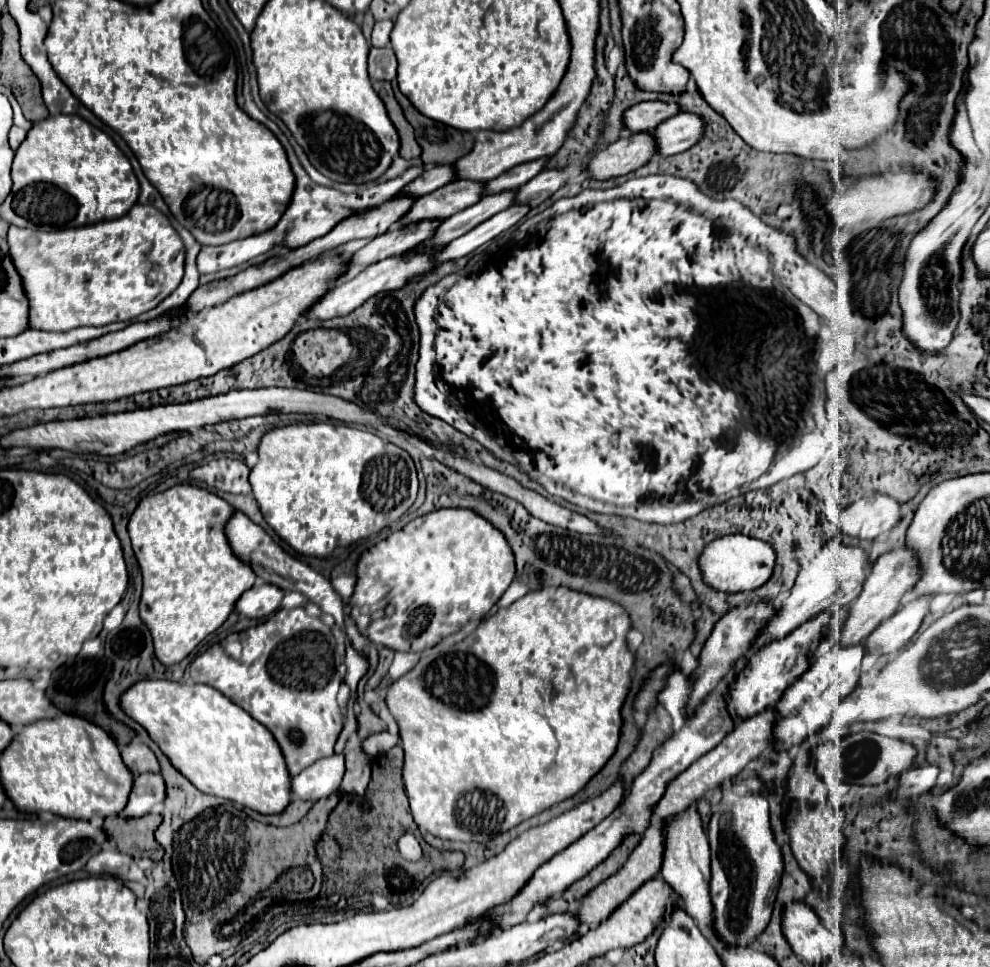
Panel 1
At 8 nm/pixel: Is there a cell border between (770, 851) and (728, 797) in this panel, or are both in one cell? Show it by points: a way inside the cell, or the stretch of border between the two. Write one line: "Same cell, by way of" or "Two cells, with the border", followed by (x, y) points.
Same cell, by way of (757, 817)

